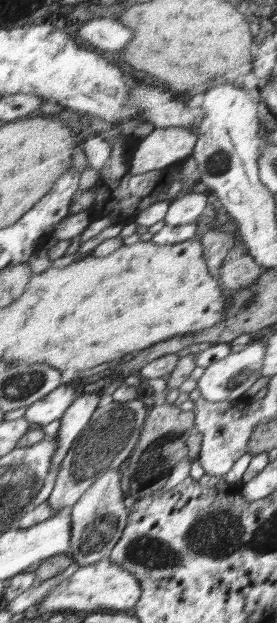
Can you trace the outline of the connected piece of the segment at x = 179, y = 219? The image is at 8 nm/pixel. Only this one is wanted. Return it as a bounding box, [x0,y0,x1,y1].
[164,192,211,227]

